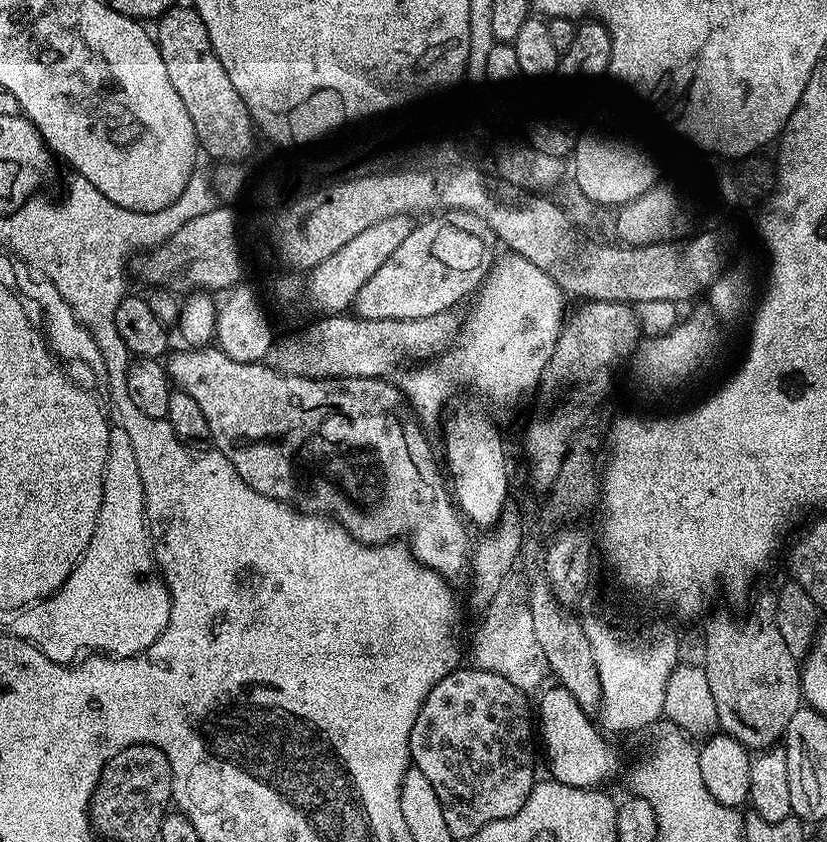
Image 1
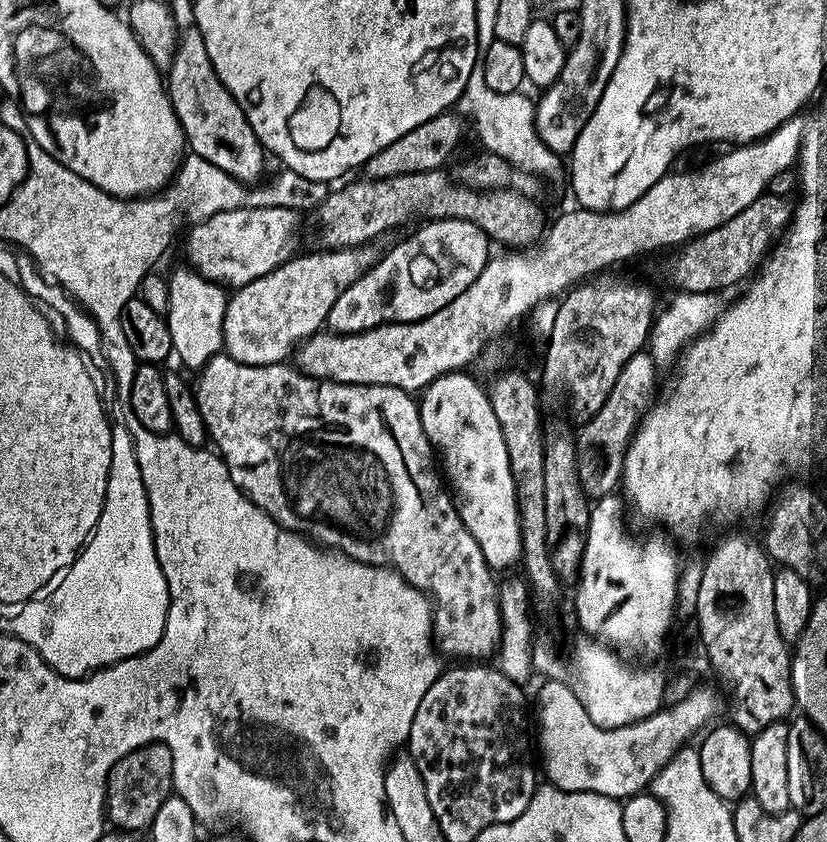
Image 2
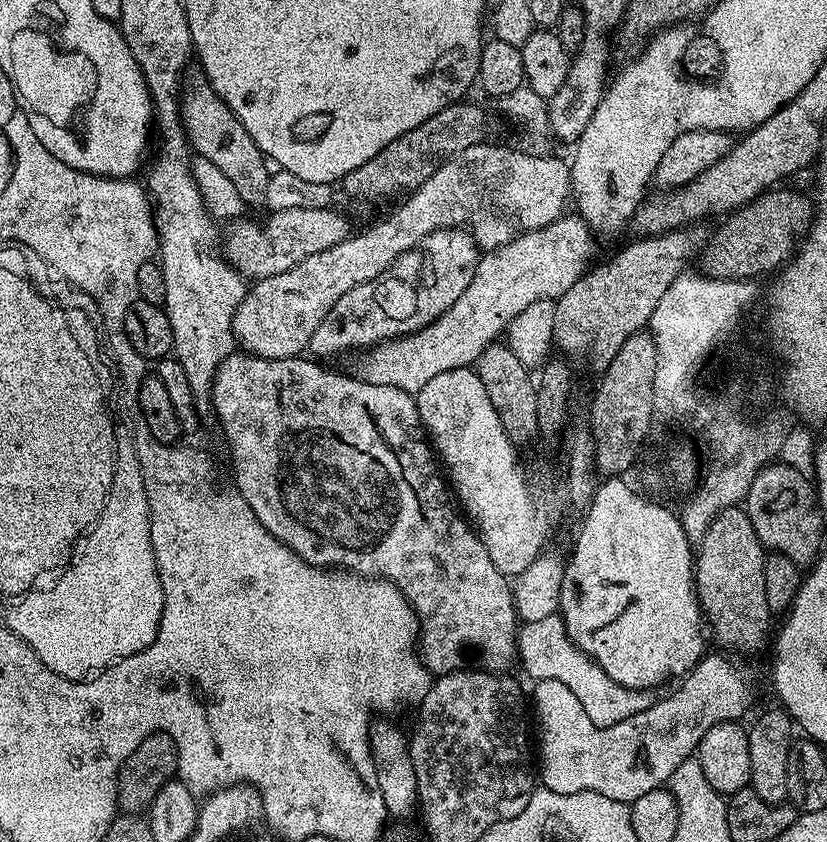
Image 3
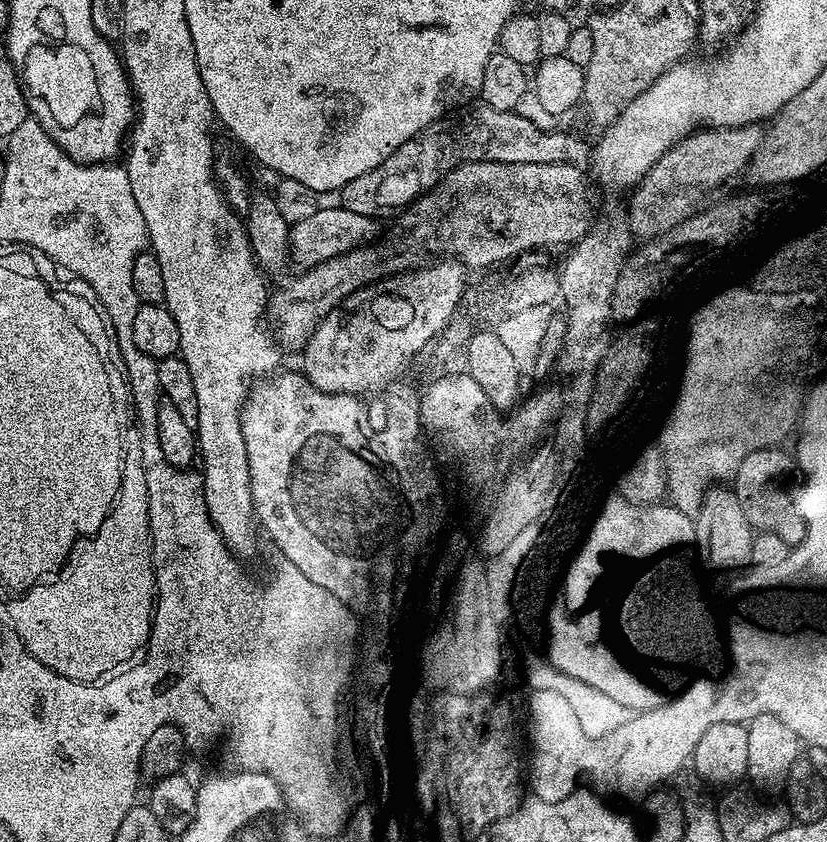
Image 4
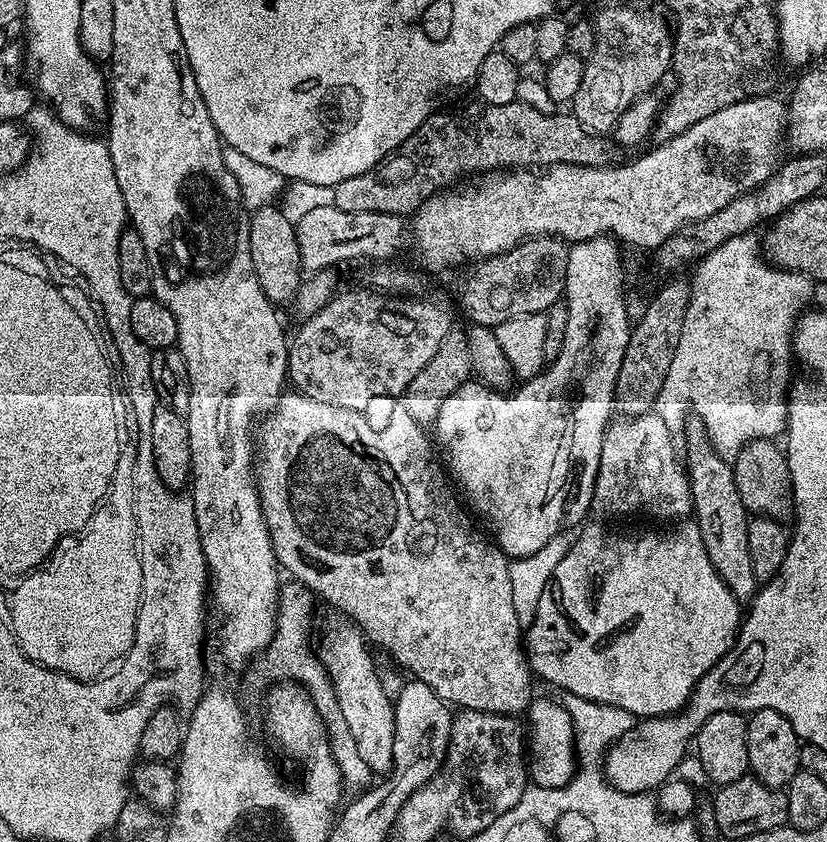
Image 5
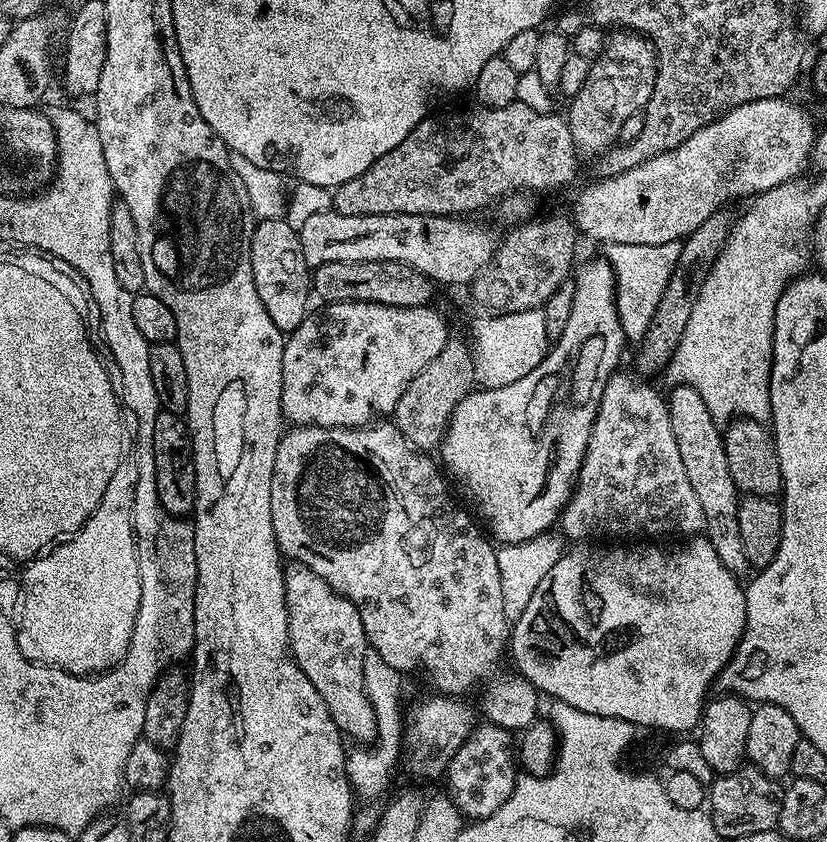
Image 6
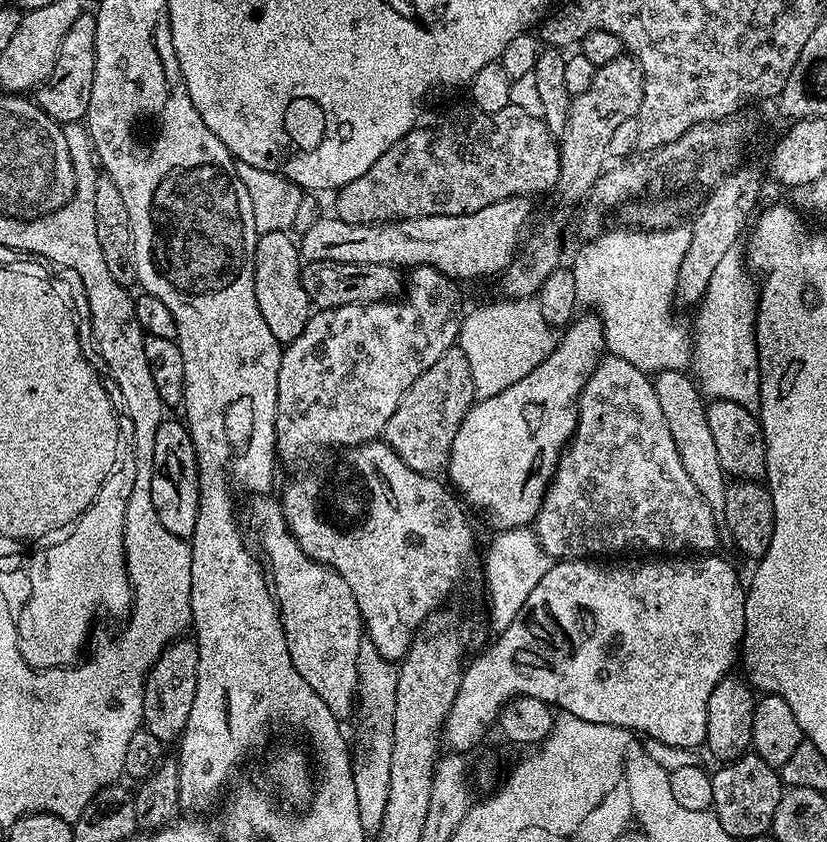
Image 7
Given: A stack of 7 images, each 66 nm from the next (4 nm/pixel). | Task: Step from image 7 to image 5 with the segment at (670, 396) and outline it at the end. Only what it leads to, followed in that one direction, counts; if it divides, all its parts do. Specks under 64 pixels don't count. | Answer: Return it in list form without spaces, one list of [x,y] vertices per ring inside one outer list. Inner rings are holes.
[[[697,430],[688,440],[688,464],[686,460],[686,479],[692,491],[694,523],[706,542],[710,562],[716,568],[744,568],[748,558],[746,530],[750,513],[744,507],[742,494],[734,482],[731,463],[719,456],[703,431]]]

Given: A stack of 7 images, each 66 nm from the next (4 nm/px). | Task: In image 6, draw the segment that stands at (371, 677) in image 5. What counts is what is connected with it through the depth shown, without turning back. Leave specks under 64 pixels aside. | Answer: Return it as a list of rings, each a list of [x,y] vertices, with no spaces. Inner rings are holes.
[[[292,562],[284,569],[284,593],[288,607],[288,647],[296,665],[314,682],[314,690],[322,694],[322,702],[326,702],[326,710],[330,710],[330,718],[340,728],[345,737],[353,736],[356,742],[372,742],[376,738],[376,719],[370,698],[366,694],[366,682],[362,676],[362,658],[366,658],[368,639],[362,626],[362,618],[354,606],[342,594],[338,594],[314,570]]]

